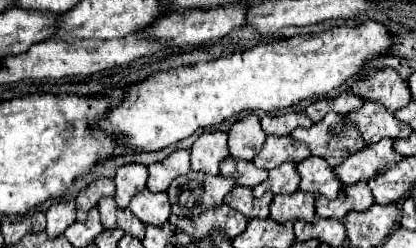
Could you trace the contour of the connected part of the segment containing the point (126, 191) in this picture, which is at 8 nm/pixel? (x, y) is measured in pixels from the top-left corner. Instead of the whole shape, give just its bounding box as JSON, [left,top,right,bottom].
[115,163,149,207]

